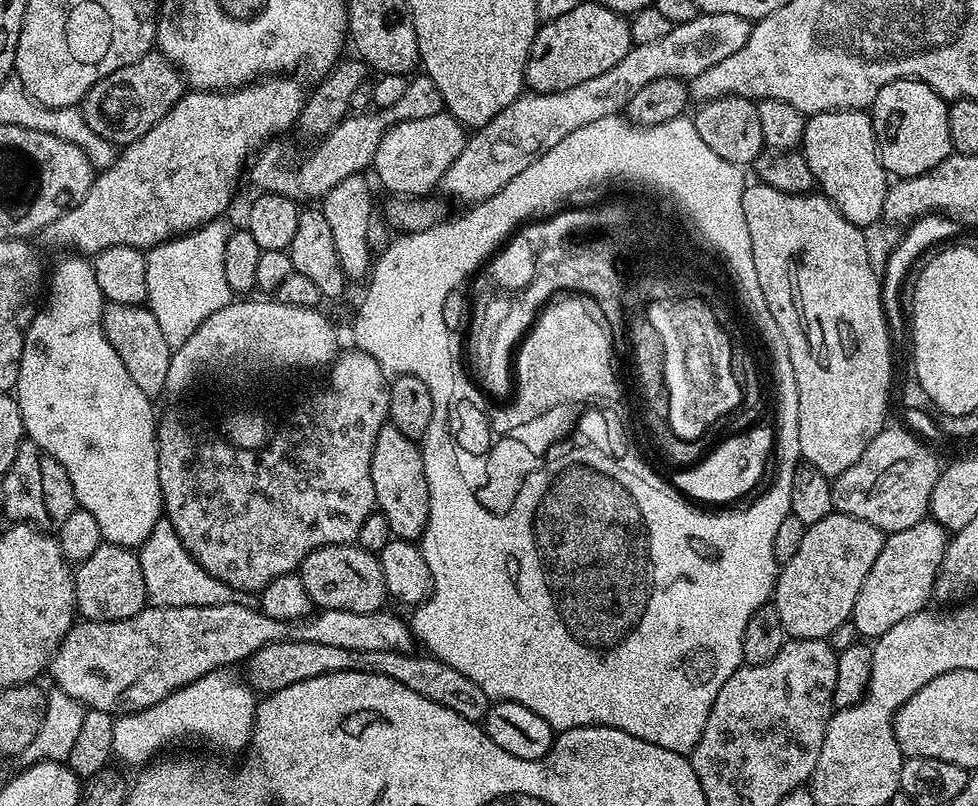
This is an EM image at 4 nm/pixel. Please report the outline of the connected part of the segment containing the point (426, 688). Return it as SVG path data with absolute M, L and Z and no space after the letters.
M370 650L372 656L360 656L356 664L360 664L360 672L373 672L382 674L388 678L394 678L394 682L402 682L414 690L414 694L422 694L422 698L430 698L430 702L438 702L438 706L446 706L446 710L454 710L454 714L462 714L462 718L483 721L488 712L489 698L466 674L458 674L454 666L446 666L446 662L437 660L431 654L416 656L412 652L395 652L394 650Z

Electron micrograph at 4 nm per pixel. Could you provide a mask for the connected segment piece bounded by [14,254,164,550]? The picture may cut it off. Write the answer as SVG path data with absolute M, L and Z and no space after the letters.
M80 254L68 255L72 256L57 262L56 269L52 272L52 281L49 279L46 284L46 299L33 318L32 325L28 328L22 346L22 358L18 366L18 382L14 395L18 402L18 410L22 414L27 439L42 446L42 450L46 450L46 454L53 456L62 466L62 470L66 470L66 474L70 478L70 486L74 486L77 505L85 508L90 514L94 514L94 518L98 521L101 541L136 550L146 542L146 538L150 538L150 530L154 530L154 526L162 519L164 510L164 499L158 482L158 446L156 445L158 415L156 416L155 410L152 409L153 401L146 394L142 394L142 390L138 390L134 378L130 378L126 366L122 366L122 358L118 358L114 346L110 346L110 342L104 336L102 318L106 301L102 290L98 290L98 278L94 278L92 260Z

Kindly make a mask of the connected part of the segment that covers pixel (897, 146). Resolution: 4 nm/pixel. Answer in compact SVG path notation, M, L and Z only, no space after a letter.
M901 78L882 86L878 90L878 98L874 98L870 109L872 129L876 135L876 147L880 153L880 161L885 172L896 178L926 174L938 162L953 155L950 142L950 126L948 125L948 104L926 82L915 78Z

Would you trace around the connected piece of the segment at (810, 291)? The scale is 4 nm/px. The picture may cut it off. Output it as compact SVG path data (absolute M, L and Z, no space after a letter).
M759 182L747 185L742 194L742 218L746 218L746 230L750 230L750 250L754 250L754 270L758 274L758 282L762 285L762 294L766 298L766 306L770 306L770 314L774 314L774 322L778 322L778 330L782 330L782 338L786 338L786 350L790 354L790 366L794 366L794 382L798 386L798 434L795 443L800 443L798 452L809 465L816 468L827 478L842 474L842 470L850 470L858 458L862 458L862 450L870 446L870 442L884 427L888 416L888 387L892 384L892 345L894 340L889 333L888 320L884 316L883 298L881 296L881 277L872 269L872 260L868 257L868 244L864 241L865 233L856 224L851 224L838 211L827 196L823 194L786 194L782 190L774 190L774 186L766 186Z

